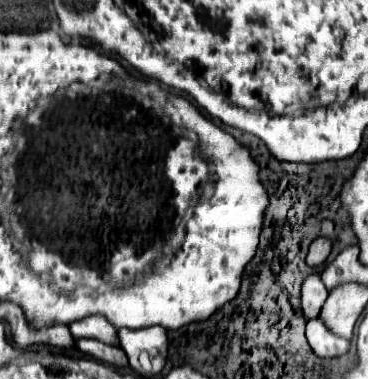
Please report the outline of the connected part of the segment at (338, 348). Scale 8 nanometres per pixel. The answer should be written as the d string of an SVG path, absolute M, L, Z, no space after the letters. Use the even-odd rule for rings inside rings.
M321 318L307 322L307 340L311 350L319 358L337 358L349 352L349 342L341 340L333 332L327 332L327 328L323 328Z

